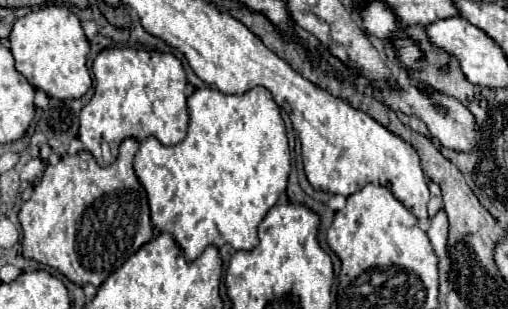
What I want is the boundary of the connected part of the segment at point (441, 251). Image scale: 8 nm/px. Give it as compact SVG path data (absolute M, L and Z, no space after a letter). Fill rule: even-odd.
M439 211L433 219L431 219L431 225L429 225L429 241L437 253L437 257L443 257L447 253L447 215L443 211Z

